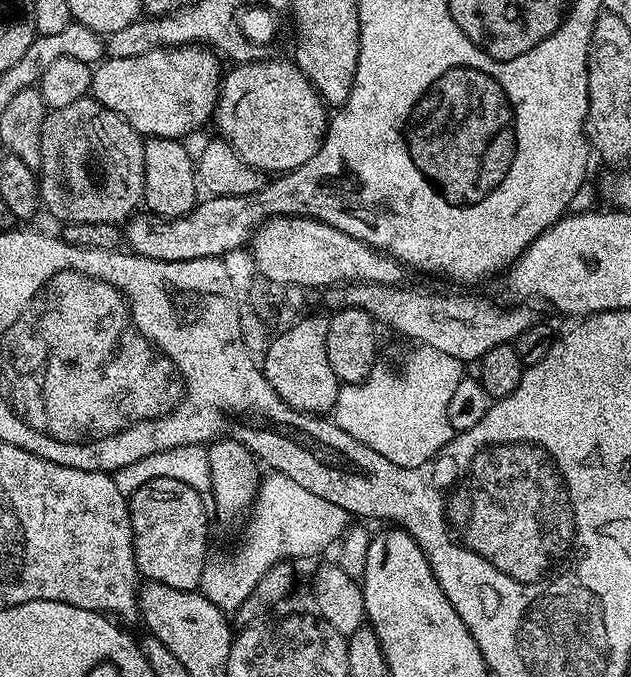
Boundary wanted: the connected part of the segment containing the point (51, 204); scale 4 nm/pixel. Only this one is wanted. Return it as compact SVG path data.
M85 98L78 102L70 102L70 106L62 106L49 111L48 117L42 122L42 154L39 171L42 175L40 182L40 199L43 207L48 207L48 212L52 216L57 216L64 224L77 224L78 222L106 222L117 226L123 225L141 207L144 198L144 141L145 137L139 132L135 132L114 110L102 106L96 100Z

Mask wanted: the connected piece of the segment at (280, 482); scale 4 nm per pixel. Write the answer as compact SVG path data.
M269 469L261 475L258 494L243 529L242 546L234 556L205 564L199 591L225 612L239 611L273 566L294 558L310 558L333 547L351 522L352 517L342 506L304 489L281 471Z

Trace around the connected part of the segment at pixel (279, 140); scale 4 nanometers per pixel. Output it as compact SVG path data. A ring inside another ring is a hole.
M291 59L256 60L252 64L236 64L223 73L220 81L220 100L216 103L214 124L220 127L219 135L232 145L232 149L251 168L265 174L292 172L298 166L310 162L324 141L328 132L329 109L314 90L312 83Z

